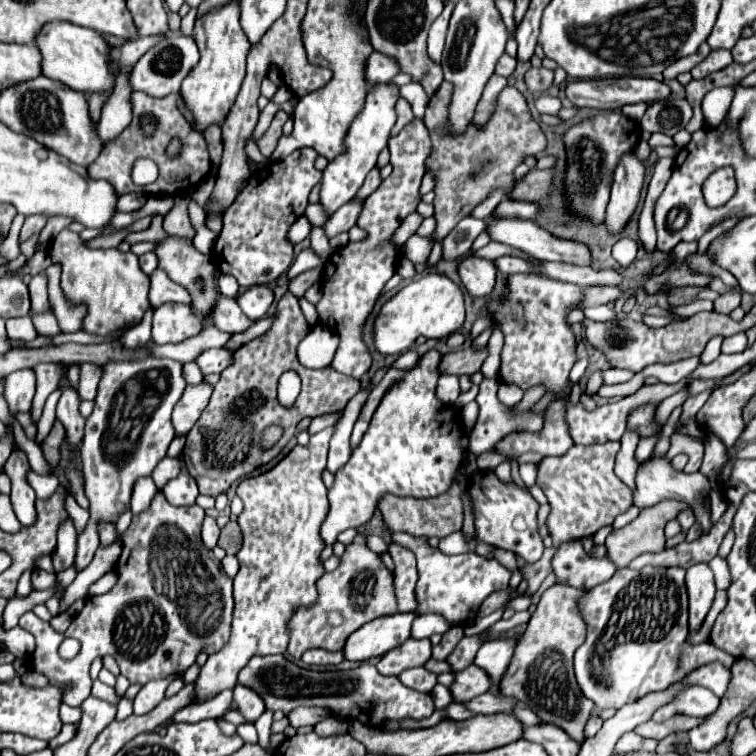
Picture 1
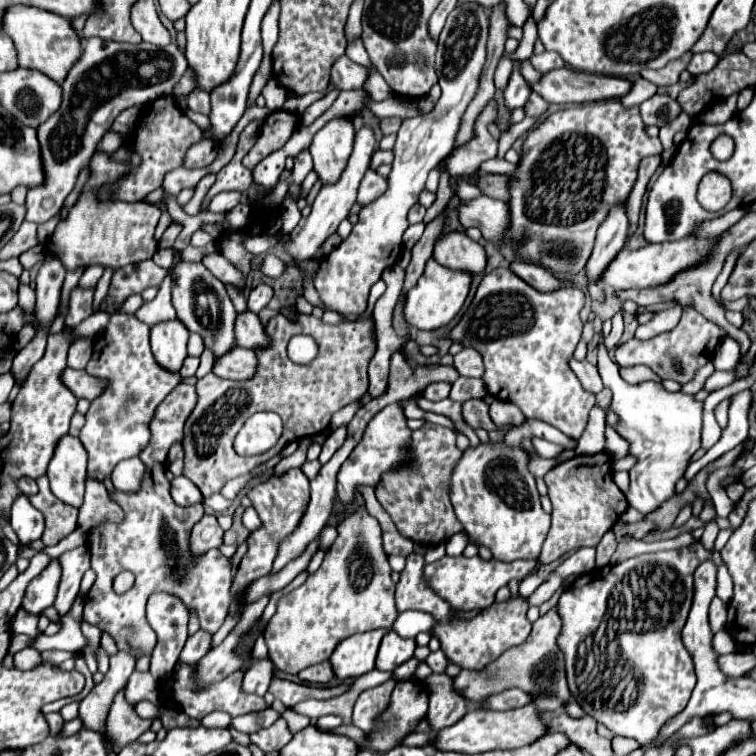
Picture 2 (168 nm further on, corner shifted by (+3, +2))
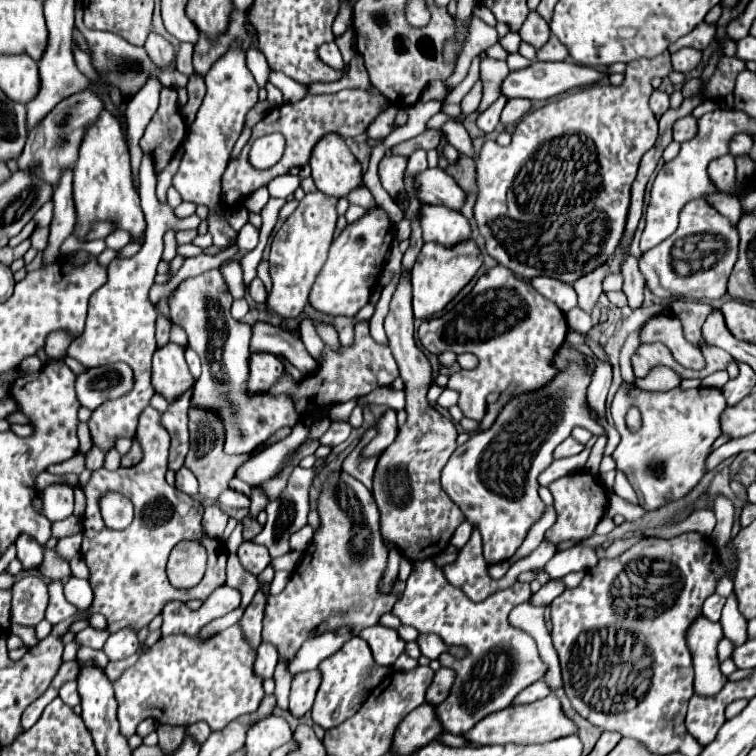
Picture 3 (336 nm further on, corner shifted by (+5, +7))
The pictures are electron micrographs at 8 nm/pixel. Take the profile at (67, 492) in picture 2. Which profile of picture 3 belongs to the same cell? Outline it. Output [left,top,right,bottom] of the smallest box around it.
[41,485,73,521]

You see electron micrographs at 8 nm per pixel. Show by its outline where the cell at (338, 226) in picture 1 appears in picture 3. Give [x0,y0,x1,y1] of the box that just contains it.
[379,155,407,201]

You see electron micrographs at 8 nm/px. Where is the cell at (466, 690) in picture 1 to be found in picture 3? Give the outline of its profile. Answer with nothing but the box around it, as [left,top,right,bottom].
[391,703,441,755]

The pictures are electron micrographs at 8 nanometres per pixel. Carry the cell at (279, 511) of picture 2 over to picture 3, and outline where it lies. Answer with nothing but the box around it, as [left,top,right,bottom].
[237,543,271,575]

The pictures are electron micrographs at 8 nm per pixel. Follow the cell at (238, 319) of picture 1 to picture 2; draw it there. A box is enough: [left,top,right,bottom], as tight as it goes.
[235,312,269,348]

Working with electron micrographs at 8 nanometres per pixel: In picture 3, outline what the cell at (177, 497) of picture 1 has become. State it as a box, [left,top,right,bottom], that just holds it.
[175,467,197,495]

